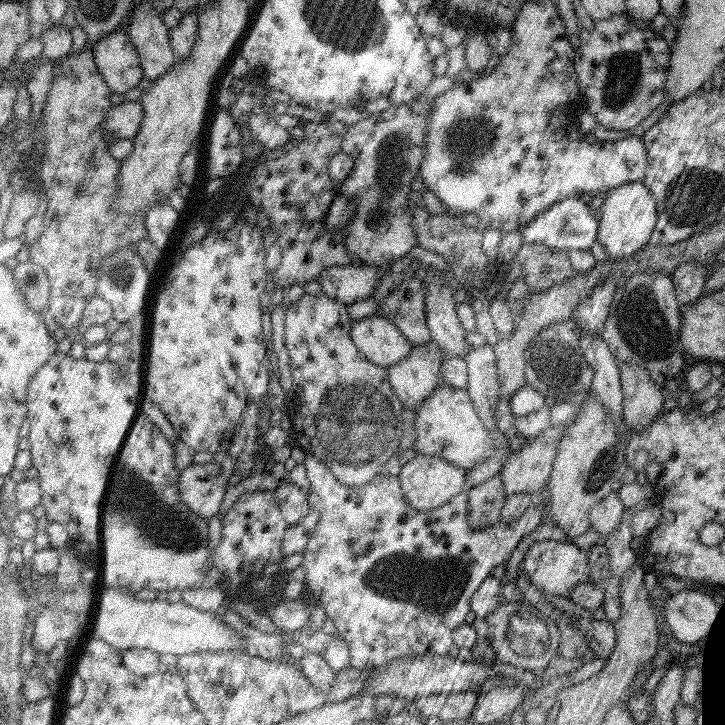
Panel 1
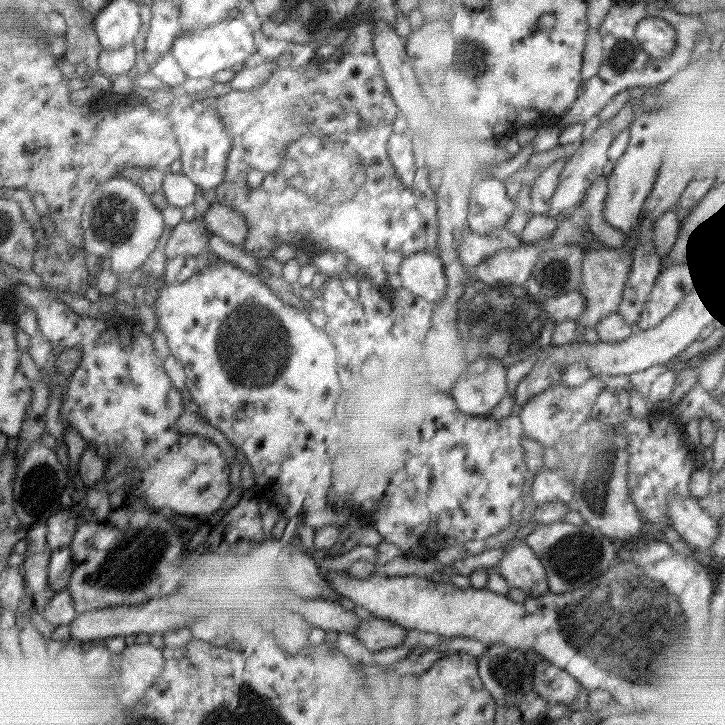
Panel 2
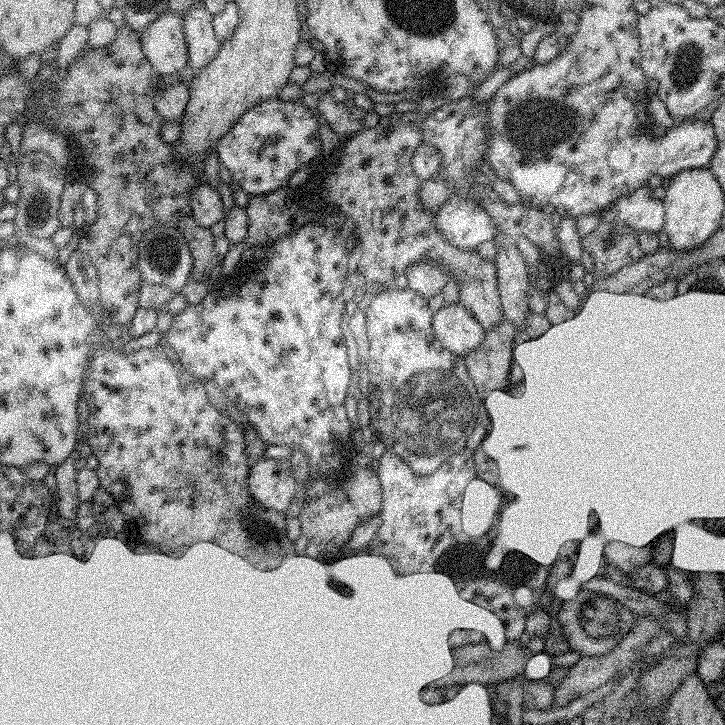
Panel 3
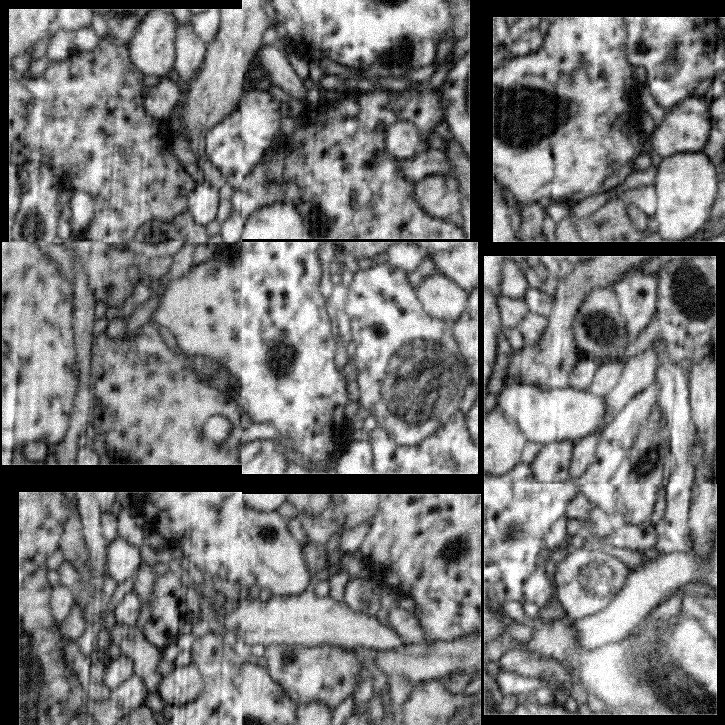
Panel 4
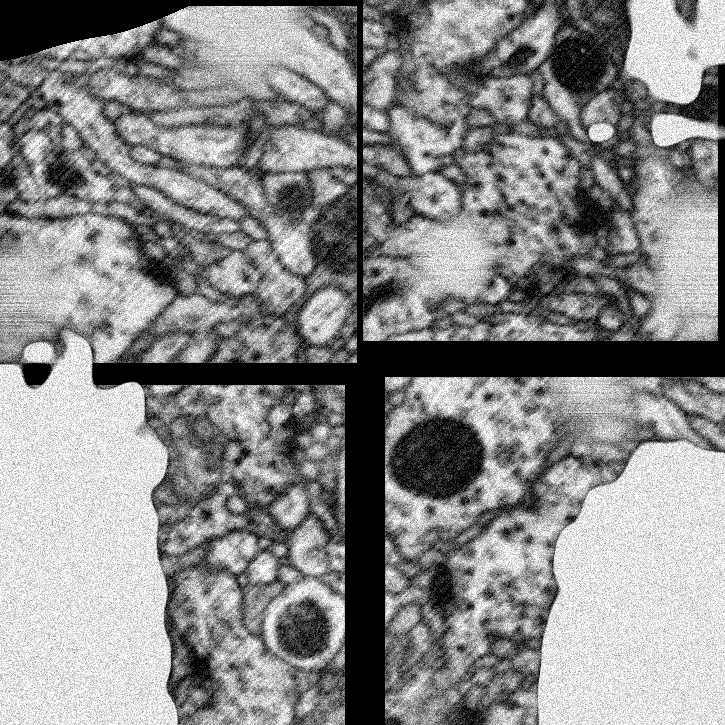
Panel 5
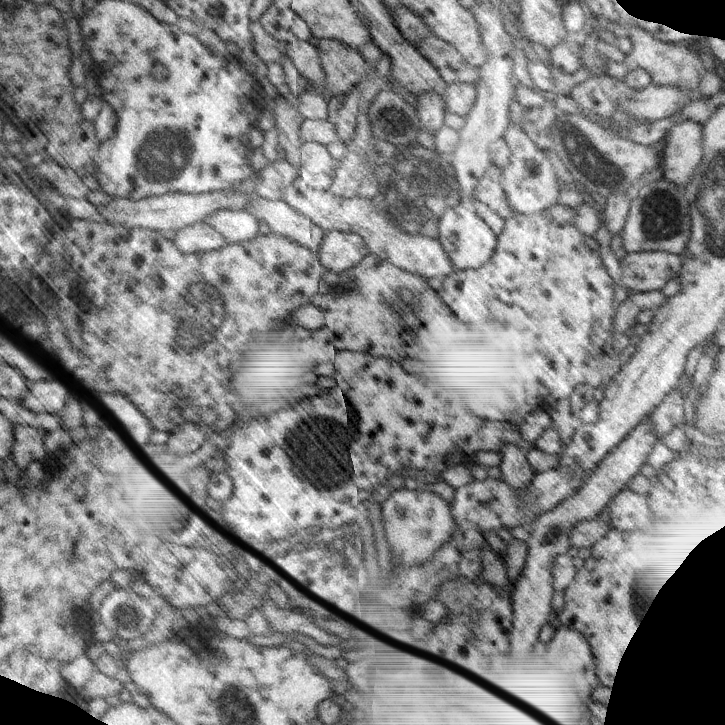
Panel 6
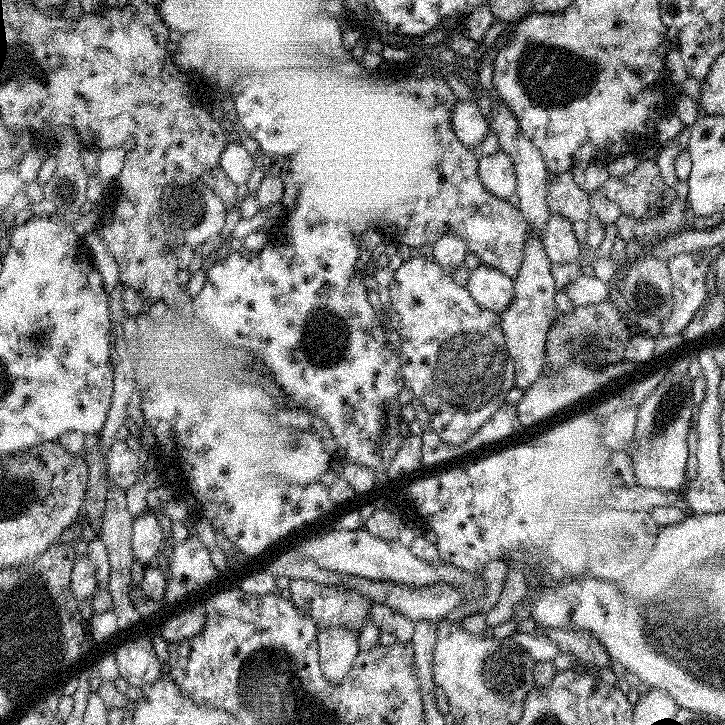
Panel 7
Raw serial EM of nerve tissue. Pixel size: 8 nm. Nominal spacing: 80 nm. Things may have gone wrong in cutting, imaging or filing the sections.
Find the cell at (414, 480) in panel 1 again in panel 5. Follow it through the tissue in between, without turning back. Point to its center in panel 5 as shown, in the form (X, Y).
(435, 195)

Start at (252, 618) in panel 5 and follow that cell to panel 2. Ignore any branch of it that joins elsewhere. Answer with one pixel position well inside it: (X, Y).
(151, 181)

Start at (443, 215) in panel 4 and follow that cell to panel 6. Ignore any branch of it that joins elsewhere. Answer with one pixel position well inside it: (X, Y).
(236, 226)

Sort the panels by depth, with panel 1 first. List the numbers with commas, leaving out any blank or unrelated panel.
1, 3, 4, 7, 6, 2, 5

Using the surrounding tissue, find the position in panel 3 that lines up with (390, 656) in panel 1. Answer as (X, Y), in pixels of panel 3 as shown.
(462, 644)

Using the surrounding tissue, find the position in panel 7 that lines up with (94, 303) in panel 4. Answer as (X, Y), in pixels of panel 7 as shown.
(131, 294)

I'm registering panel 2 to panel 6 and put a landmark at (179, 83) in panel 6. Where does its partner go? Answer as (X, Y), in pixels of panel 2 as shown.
(543, 47)

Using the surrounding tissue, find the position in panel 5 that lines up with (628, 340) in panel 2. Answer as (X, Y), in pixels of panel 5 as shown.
(340, 107)

